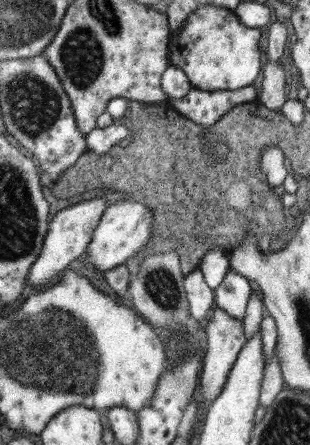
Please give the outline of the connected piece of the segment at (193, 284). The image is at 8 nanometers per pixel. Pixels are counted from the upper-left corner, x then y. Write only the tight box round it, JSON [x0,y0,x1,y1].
[184,268,214,324]

